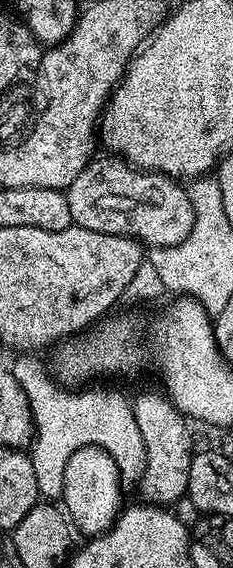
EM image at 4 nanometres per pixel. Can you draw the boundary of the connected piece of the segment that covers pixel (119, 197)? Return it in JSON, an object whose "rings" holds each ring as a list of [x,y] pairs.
{"rings":[[[95,158],[80,174],[76,174],[76,182],[65,189],[68,198],[68,210],[72,210],[72,218],[77,227],[84,230],[96,230],[100,234],[120,234],[131,236],[147,249],[176,246],[192,234],[194,215],[192,202],[188,198],[186,188],[177,179],[162,175],[161,172],[142,171],[121,158]]]}

